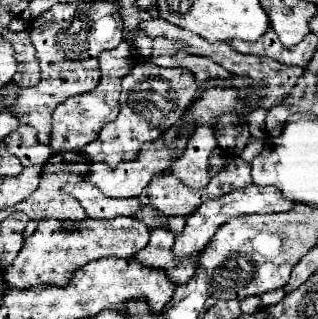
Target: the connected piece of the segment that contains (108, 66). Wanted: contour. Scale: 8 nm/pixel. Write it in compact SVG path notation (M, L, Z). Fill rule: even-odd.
M123 40L118 46L120 47L116 47L112 51L100 53L98 57L100 83L93 91L70 97L54 109L52 133L50 133L50 147L54 151L68 151L68 149L80 151L82 147L86 147L90 141L94 141L98 137L102 125L110 123L118 115L122 78L129 73L137 62L132 59L132 49L128 49L130 44L127 41Z

